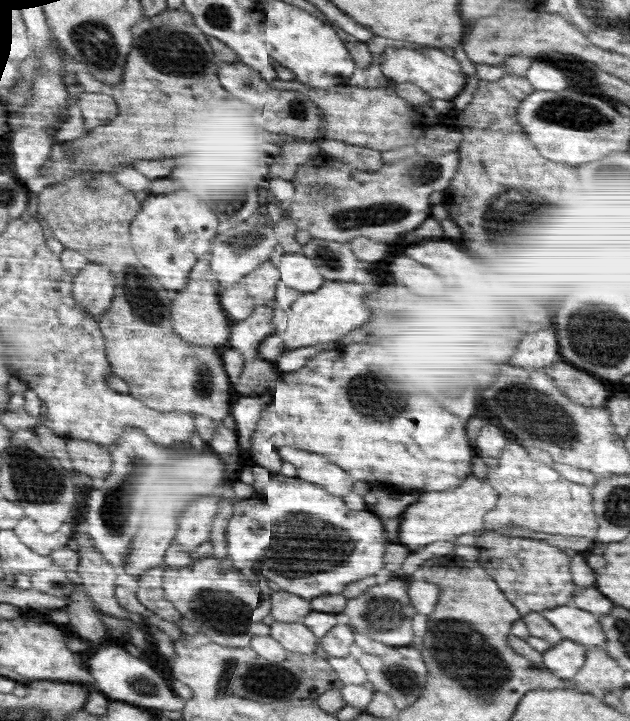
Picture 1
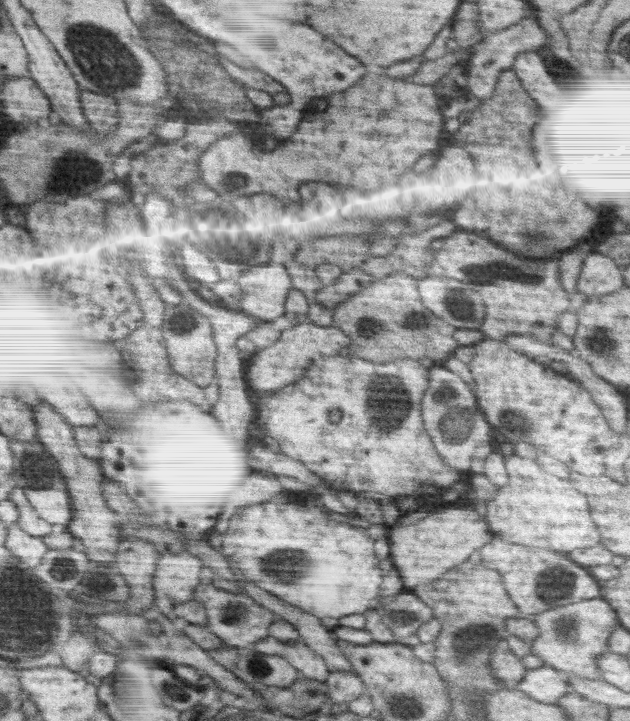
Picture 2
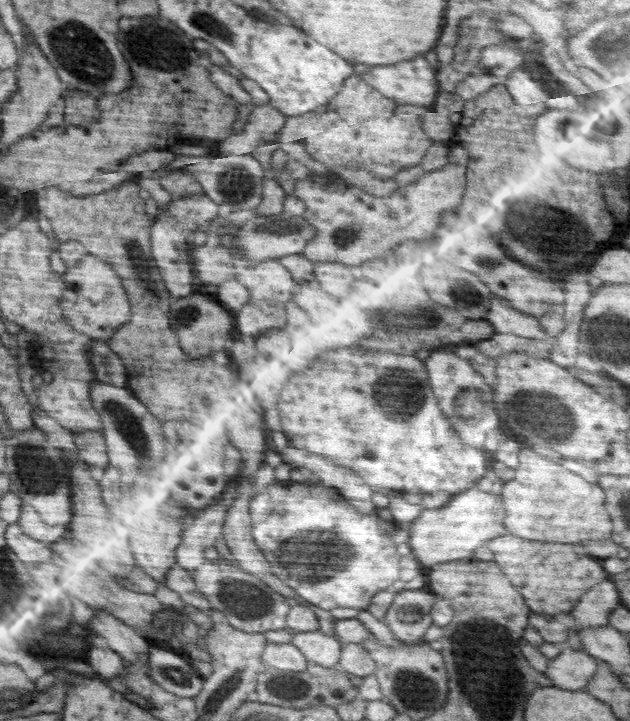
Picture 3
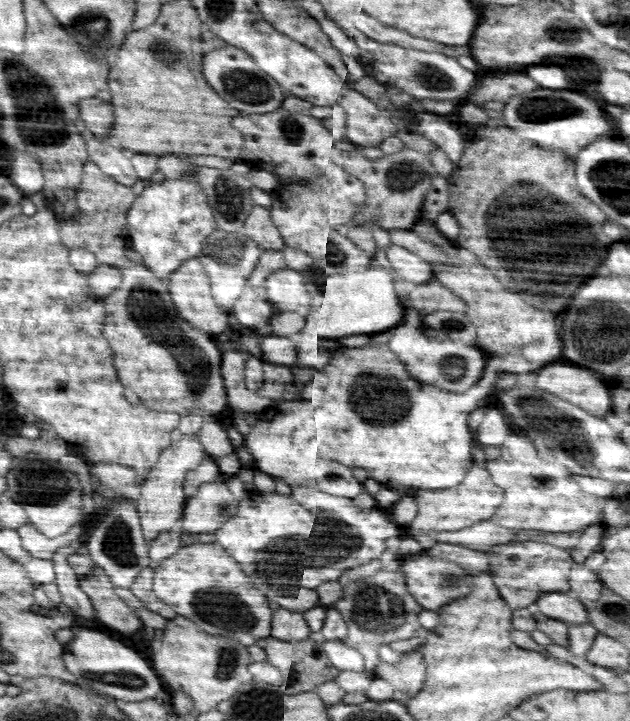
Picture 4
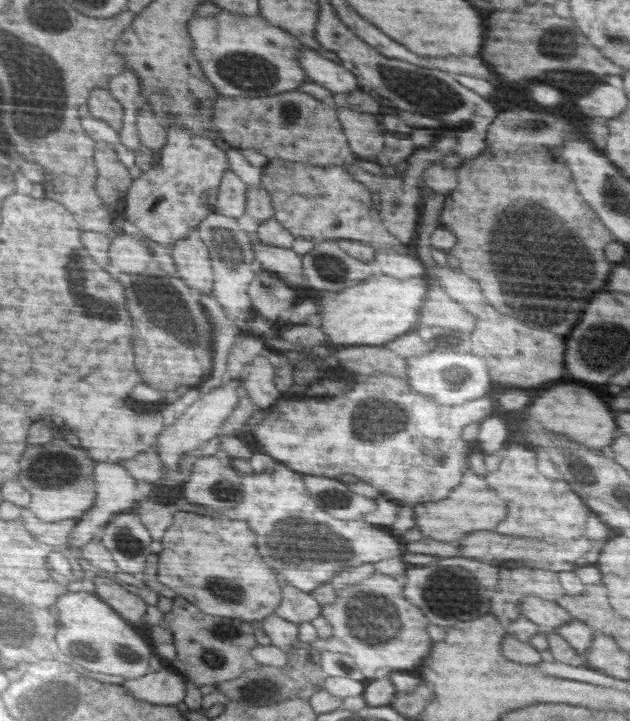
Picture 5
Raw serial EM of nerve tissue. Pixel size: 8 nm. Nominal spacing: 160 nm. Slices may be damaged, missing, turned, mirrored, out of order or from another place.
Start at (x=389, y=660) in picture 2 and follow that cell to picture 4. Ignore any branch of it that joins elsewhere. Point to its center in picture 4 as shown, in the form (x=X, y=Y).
(x=408, y=676)

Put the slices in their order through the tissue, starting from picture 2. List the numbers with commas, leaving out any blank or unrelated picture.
2, 3, 1, 4, 5

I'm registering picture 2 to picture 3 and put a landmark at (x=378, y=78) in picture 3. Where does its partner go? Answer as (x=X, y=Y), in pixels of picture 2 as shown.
(x=391, y=71)

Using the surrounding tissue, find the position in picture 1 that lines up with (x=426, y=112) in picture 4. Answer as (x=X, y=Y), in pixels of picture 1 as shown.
(x=425, y=115)

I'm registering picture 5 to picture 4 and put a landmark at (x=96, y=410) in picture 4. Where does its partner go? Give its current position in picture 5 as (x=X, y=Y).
(x=98, y=395)

